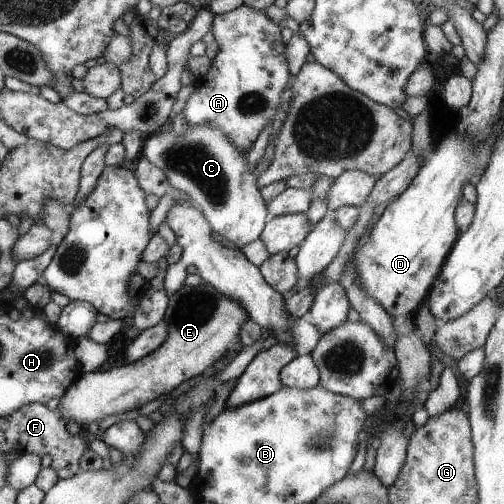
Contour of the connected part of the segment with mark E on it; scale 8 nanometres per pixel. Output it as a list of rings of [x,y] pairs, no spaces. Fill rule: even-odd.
[[[199,283],[196,287],[182,285],[172,295],[168,295],[168,301],[163,312],[162,322],[165,323],[167,332],[165,340],[148,355],[142,356],[130,363],[119,364],[109,370],[82,370],[78,377],[73,380],[59,397],[59,404],[56,409],[60,412],[61,418],[67,422],[73,419],[82,429],[91,424],[99,423],[102,418],[109,414],[123,413],[127,410],[139,409],[150,400],[163,398],[181,382],[194,377],[218,360],[231,346],[232,340],[238,338],[240,326],[249,319],[245,309],[232,298],[223,296],[216,288],[207,283]]]

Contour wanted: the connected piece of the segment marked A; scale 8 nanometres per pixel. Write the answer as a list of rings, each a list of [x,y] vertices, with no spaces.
[[[239,5],[237,8],[216,14],[213,17],[210,30],[218,44],[218,50],[210,62],[210,68],[202,77],[195,79],[195,91],[187,98],[183,106],[183,114],[189,125],[208,124],[225,133],[239,152],[245,154],[251,148],[257,135],[273,115],[279,104],[279,95],[287,82],[288,64],[284,57],[285,45],[281,41],[280,25],[274,24],[264,13]]]

